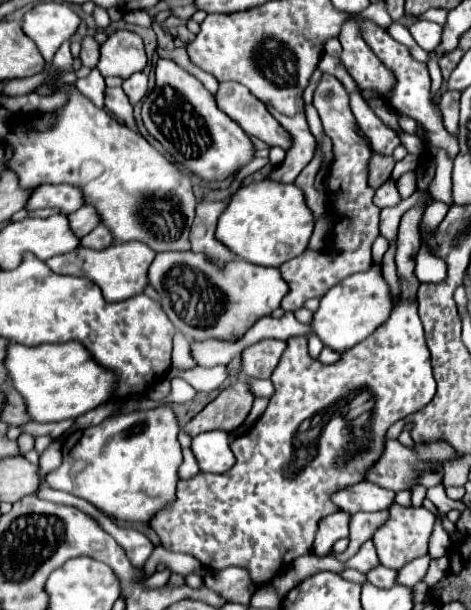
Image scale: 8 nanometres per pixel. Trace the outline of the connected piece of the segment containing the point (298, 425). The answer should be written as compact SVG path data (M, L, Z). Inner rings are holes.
M416 206L416 208L410 208L410 210L408 210L408 212L406 212L406 214L404 214L404 216L402 216L402 220L400 220L400 226L398 226L398 250L396 250L396 270L398 270L398 280L400 280L400 294L398 294L398 298L394 298L394 300L392 300L392 312L390 312L390 316L388 316L388 320L386 320L386 322L384 322L384 324L380 324L380 326L378 326L378 330L374 330L374 334L370 334L370 338L366 338L366 340L362 340L362 342L360 342L360 344L358 344L358 346L354 346L354 348L350 348L350 350L346 350L346 352L344 352L344 354L342 354L342 356L340 356L340 360L338 360L338 362L334 362L334 364L330 364L330 366L326 366L326 364L322 364L322 362L318 362L318 360L312 360L312 358L310 358L310 356L308 356L308 346L306 346L306 338L304 338L304 336L292 336L292 338L288 338L288 340L286 340L286 350L284 350L284 354L282 354L282 358L280 358L280 362L278 362L278 366L276 366L276 368L274 368L274 372L272 372L272 376L270 376L270 380L272 380L272 384L274 384L274 390L276 390L276 392L274 392L274 394L272 394L272 396L270 396L270 404L268 404L268 408L266 408L266 412L264 412L264 414L262 414L262 418L260 418L260 420L258 420L258 422L256 422L256 424L254 424L254 428L252 428L252 430L250 430L250 432L246 432L246 434L242 434L242 436L238 436L238 438L236 438L236 440L234 440L234 444L232 444L232 446L234 446L234 456L236 456L236 464L234 464L234 466L232 466L232 468L230 468L230 470L228 470L228 472L224 472L224 474L202 474L202 472L200 472L200 474L196 474L196 476L192 476L192 478L190 478L190 480L180 480L180 482L178 482L178 488L176 488L176 500L174 500L174 502L172 502L172 504L168 504L168 506L164 506L164 508L162 508L162 510L158 510L158 514L154 514L154 518L152 518L152 520L150 520L150 526L152 526L152 528L154 528L154 530L156 530L156 534L158 534L158 536L160 536L160 540L162 540L162 546L164 546L164 548L166 548L166 550L170 550L170 552L184 552L184 554L192 554L192 556L194 556L194 558L198 558L198 560L200 560L200 562L202 562L202 564L204 564L204 566L208 566L208 568L214 568L214 570L222 570L222 568L228 568L228 566L240 566L240 568L246 568L246 570L248 570L248 572L250 572L250 576L252 576L252 580L254 580L254 584L258 584L258 586L260 586L260 584L268 584L268 582L270 582L270 580L272 580L272 578L274 578L274 576L276 576L276 574L278 574L278 572L280 572L280 570L282 570L282 568L284 568L284 566L288 566L288 564L290 564L290 562L292 562L292 560L294 560L294 558L298 558L298 556L302 556L302 554L308 554L308 552L310 552L310 550L312 550L312 542L314 542L314 534L316 534L316 528L318 528L318 522L320 522L320 518L324 518L324 516L328 516L328 514L334 514L334 512L338 512L338 508L336 508L336 506L334 506L334 504L332 504L332 502L330 502L330 494L332 494L332 492L334 492L334 490L340 490L340 488L342 488L342 486L348 486L348 484L354 484L354 482L360 482L360 480L364 480L364 472L366 472L366 470L368 470L368 468L370 468L370 466L372 466L372 464L374 464L374 460L378 460L378 458L380 458L380 454L382 454L382 450L384 450L384 436L386 436L386 430L388 430L388 428L390 428L390 426L392 426L392 424L394 424L394 422L396 422L396 420L402 420L402 418L406 418L406 416L408 416L408 414L412 414L412 412L416 412L416 410L420 410L420 408L422 408L422 406L426 406L426 404L428 404L428 402L430 402L430 400L432 400L432 398L434 398L434 392L436 392L436 382L434 382L434 376L432 376L432 366L430 366L430 352L428 352L428 348L426 348L426 342L424 342L424 328L422 328L422 322L420 322L420 316L418 316L418 306L416 306L416 300L414 300L414 298L416 298L416 290L418 290L418 286L420 286L420 282L418 282L418 278L416 278L416 274L414 274L414 264L416 264L416 262L414 262L414 260L416 260L416 254L418 254L418 250L420 250L420 238L418 238L418 224L420 224L420 220L422 220L422 210L424 210L424 206ZM364 388L368 388L368 396L370 396L370 404L372 404L372 408L370 408L370 412L368 412L368 414L364 414L364 416L366 416L366 418L364 418L364 416L346 416L346 408L334 408L334 410L332 410L332 412L330 412L330 414L328 414L328 408L330 408L330 406L336 406L336 402L340 402L340 400L344 400L344 398L348 398L348 394L350 394L350 392L360 392L360 390L364 390Z

